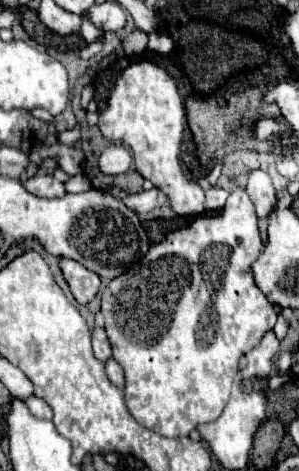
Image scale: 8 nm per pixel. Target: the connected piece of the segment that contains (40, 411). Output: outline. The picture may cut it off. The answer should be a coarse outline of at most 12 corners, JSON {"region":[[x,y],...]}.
{"region":[[29,396],[25,404],[37,418],[47,418],[51,408],[41,398]]}

